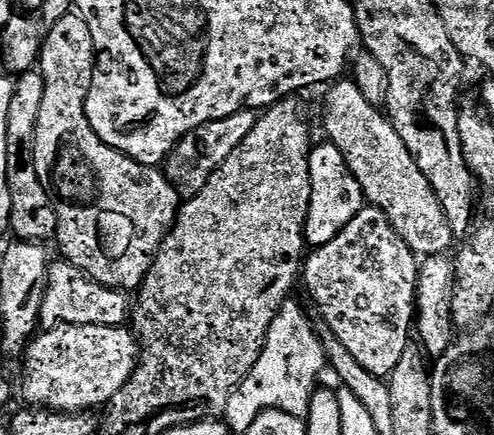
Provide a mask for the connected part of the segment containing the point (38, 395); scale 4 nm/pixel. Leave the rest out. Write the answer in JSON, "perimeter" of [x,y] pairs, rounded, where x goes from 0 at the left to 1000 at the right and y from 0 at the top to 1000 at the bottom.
{"perimeter":[[[123,747],[83,759],[45,818],[51,929],[123,949],[209,938],[255,885],[281,823],[281,786],[257,749]]]}

